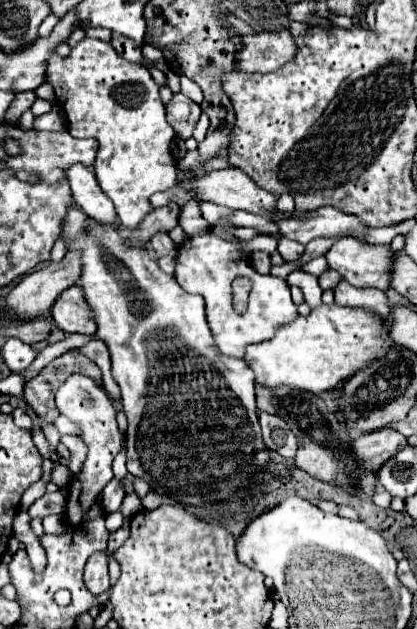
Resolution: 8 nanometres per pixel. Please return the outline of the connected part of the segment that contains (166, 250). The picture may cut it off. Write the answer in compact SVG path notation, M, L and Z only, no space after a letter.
M156 234L150 242L150 248L156 252L156 256L176 256L174 242L168 234Z

